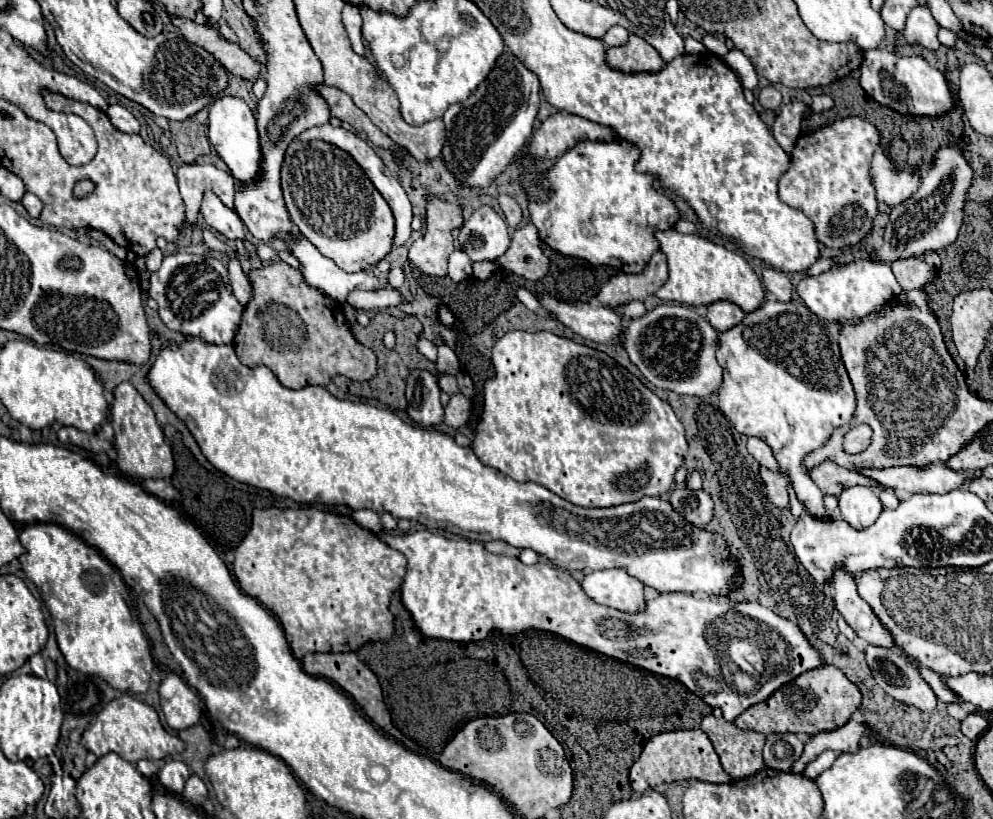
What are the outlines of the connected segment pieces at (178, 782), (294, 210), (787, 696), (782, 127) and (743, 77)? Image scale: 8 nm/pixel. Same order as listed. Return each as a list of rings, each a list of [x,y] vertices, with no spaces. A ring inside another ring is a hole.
[[[166,761],[162,765],[158,777],[160,777],[160,783],[166,789],[170,789],[174,793],[182,793],[184,783],[190,777],[190,769],[188,769],[188,765],[184,761]]]
[[[292,141],[282,163],[282,193],[300,233],[346,273],[372,269],[390,253],[392,209],[346,151],[324,141]]]
[[[824,665],[824,669],[812,669],[812,673],[800,675],[796,681],[792,681],[792,685],[784,685],[768,701],[744,711],[734,723],[740,729],[758,731],[764,735],[768,733],[816,735],[846,725],[852,713],[860,707],[860,703],[862,703],[860,689],[840,669]]]
[[[796,101],[796,103],[788,103],[782,107],[780,115],[776,117],[776,123],[772,127],[772,133],[774,133],[774,139],[778,141],[778,145],[788,153],[792,155],[792,149],[794,149],[794,143],[800,135],[800,123],[812,115],[812,107],[802,103],[802,101]]]
[[[730,49],[730,53],[724,57],[724,63],[738,75],[742,87],[746,89],[754,89],[758,85],[758,77],[754,71],[754,65],[748,61],[748,57],[744,57],[744,53],[740,53],[738,49]]]

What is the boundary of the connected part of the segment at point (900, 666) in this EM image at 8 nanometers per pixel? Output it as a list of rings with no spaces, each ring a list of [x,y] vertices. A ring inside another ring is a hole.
[[[870,645],[866,649],[866,663],[872,669],[876,683],[896,701],[914,705],[924,713],[936,709],[938,697],[930,685],[916,673],[916,667],[908,665],[894,649],[880,649]]]

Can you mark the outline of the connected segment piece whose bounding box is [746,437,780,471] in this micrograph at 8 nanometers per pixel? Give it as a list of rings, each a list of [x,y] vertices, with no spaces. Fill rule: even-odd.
[[[750,437],[748,443],[746,443],[746,447],[748,447],[748,453],[750,453],[760,465],[764,465],[764,467],[768,467],[768,469],[772,469],[772,471],[780,471],[780,467],[776,465],[776,459],[772,457],[772,451],[768,449],[768,445],[764,445],[764,441],[760,441],[758,437]]]

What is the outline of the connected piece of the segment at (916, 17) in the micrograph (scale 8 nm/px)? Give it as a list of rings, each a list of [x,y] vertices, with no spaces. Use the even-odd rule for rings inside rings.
[[[918,5],[912,9],[906,21],[906,29],[902,33],[902,39],[898,41],[900,45],[922,45],[926,49],[936,51],[940,47],[938,43],[938,29],[940,25],[934,21],[930,7],[928,5]]]

